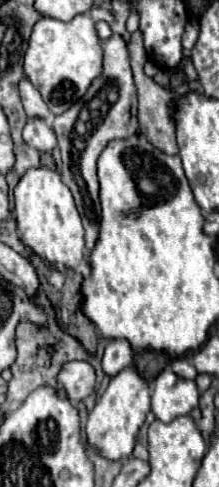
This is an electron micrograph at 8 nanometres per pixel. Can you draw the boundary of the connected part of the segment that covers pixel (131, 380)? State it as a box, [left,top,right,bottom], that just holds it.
[85,364,151,460]

